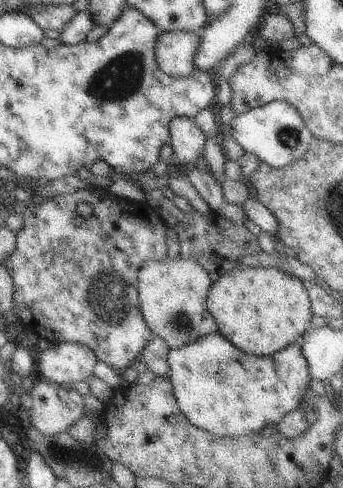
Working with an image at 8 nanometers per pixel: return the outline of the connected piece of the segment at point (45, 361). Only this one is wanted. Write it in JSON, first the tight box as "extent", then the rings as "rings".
{"extent":[36,342,98,387],"rings":[[[73,342],[44,344],[36,362],[42,377],[64,387],[88,382],[98,365],[97,358],[88,347]]]}

